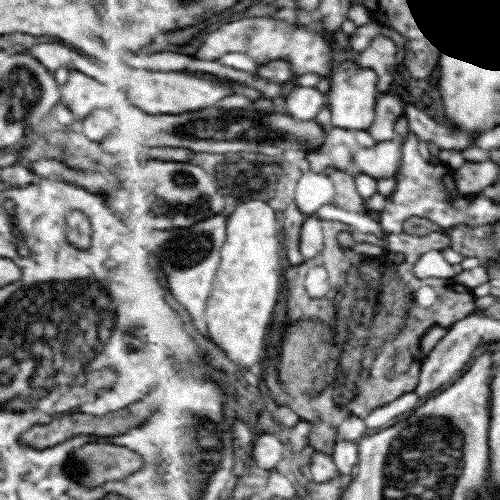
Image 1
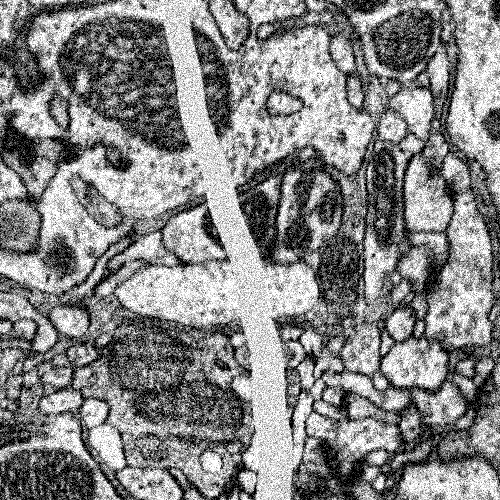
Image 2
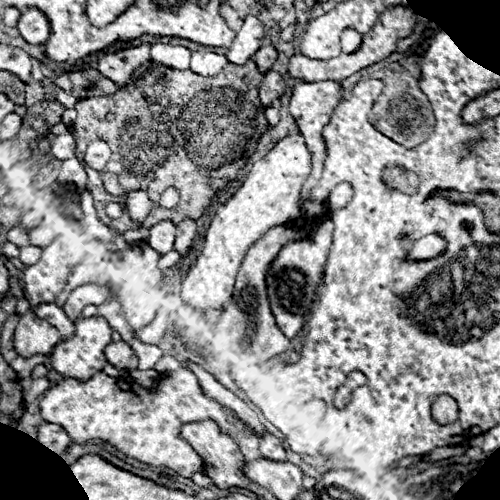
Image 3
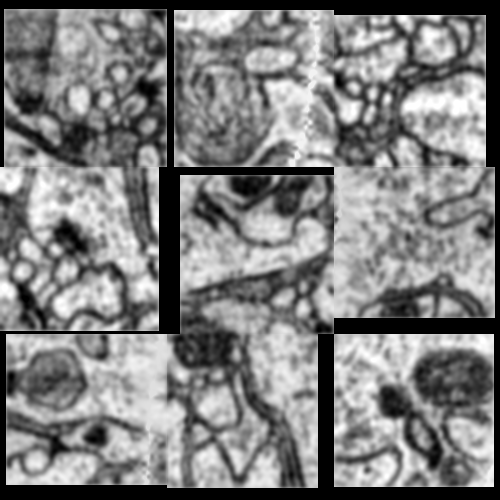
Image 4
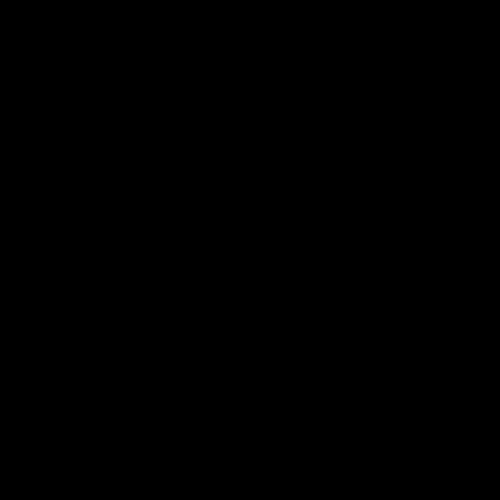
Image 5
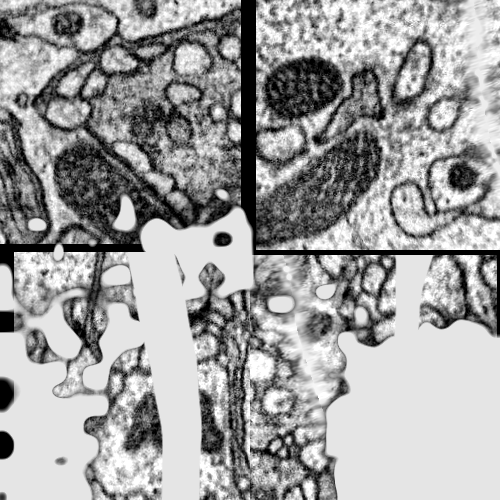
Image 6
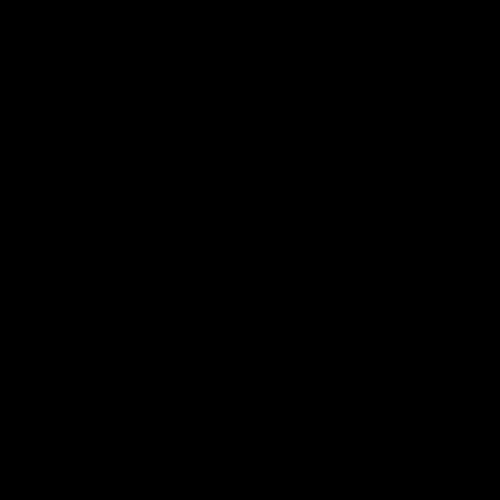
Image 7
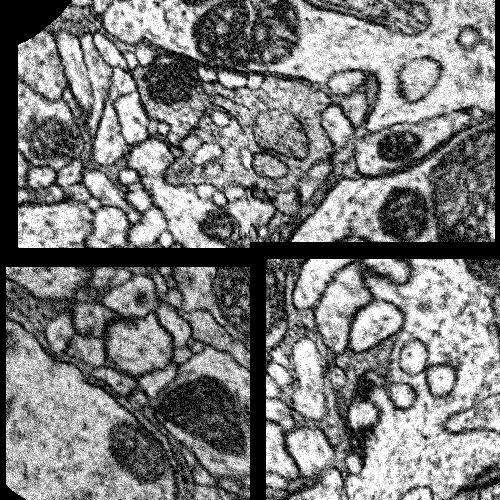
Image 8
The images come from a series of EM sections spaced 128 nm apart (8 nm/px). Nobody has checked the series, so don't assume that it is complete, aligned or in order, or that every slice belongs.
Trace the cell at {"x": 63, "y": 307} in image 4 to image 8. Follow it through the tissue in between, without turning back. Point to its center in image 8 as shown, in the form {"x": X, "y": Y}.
{"x": 142, "y": 346}

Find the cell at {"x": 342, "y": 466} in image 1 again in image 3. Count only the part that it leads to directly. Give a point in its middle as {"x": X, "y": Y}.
{"x": 246, "y": 42}

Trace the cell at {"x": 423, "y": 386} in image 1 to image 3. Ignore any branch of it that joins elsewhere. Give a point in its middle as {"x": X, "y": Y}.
{"x": 118, "y": 67}

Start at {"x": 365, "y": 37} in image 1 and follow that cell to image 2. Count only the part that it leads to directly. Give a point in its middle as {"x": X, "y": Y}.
{"x": 468, "y": 389}

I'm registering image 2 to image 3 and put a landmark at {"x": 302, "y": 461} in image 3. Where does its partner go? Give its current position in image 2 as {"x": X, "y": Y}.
{"x": 381, "y": 113}

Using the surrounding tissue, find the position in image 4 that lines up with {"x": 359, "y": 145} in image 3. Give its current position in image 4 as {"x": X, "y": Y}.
{"x": 110, "y": 388}

